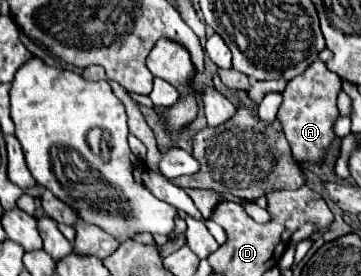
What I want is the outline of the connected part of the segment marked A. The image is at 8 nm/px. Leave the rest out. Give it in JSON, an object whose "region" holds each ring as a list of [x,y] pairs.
{"region":[[[313,61],[299,77],[291,79],[283,91],[283,105],[277,113],[277,119],[283,125],[285,137],[291,145],[291,151],[297,161],[319,161],[331,141],[335,139],[333,123],[339,115],[337,95],[341,91],[341,77],[327,69],[323,61]]]}

